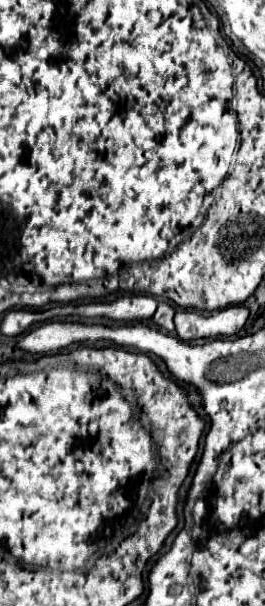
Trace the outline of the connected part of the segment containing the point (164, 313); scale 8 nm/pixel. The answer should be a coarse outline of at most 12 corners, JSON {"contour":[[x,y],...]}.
{"contour":[[161,302],[153,322],[163,330],[175,330],[175,308]]}

